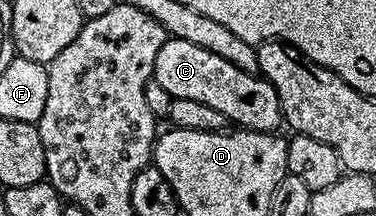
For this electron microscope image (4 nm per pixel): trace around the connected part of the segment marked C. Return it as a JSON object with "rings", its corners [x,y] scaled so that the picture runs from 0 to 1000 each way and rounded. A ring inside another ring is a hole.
{"rings":[[[447,176],[428,208],[428,245],[418,245],[410,352],[418,394],[439,407],[457,458],[495,449],[511,468],[545,468],[564,505],[577,505],[601,542],[606,574],[652,606],[745,602],[755,565],[747,468],[737,449],[737,412],[691,356],[665,347],[630,301],[598,282],[598,264],[577,264],[577,245],[556,245],[556,227],[535,227],[535,208],[513,208],[513,190],[481,190]]]}

